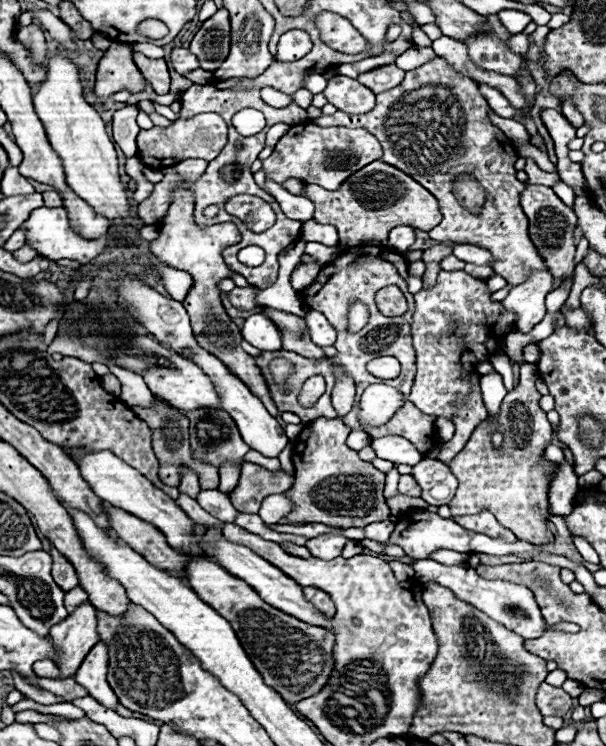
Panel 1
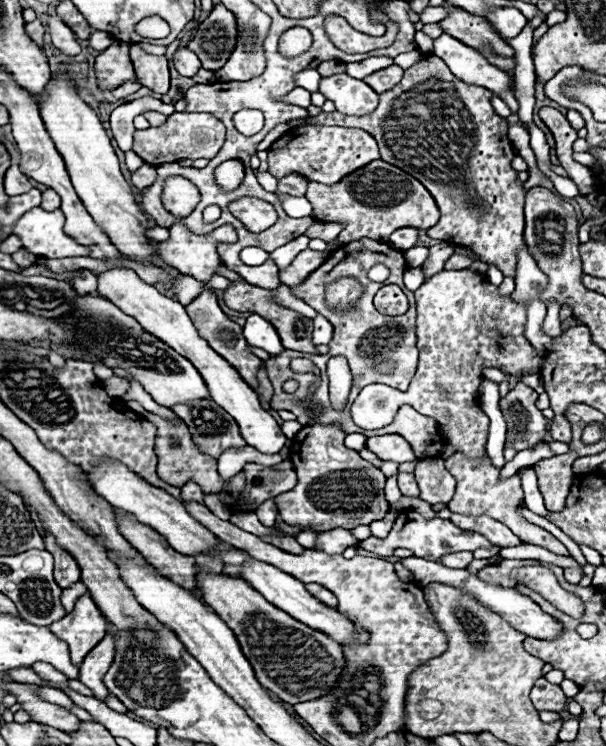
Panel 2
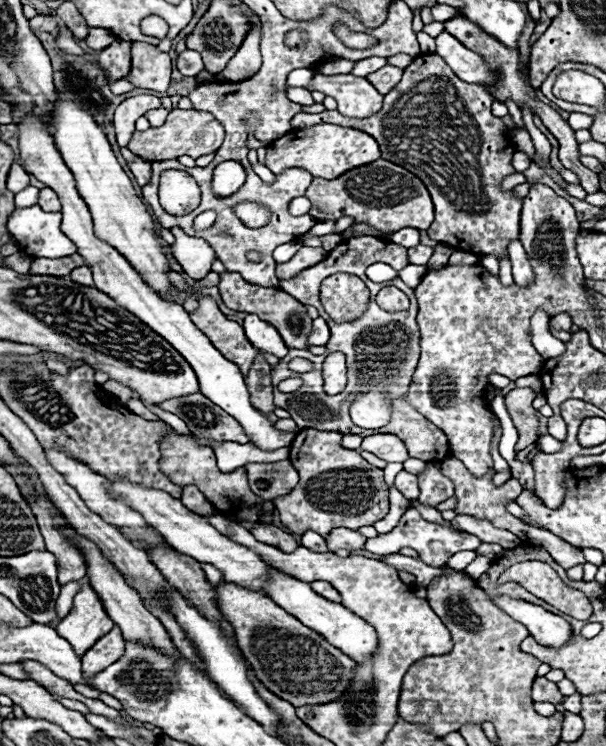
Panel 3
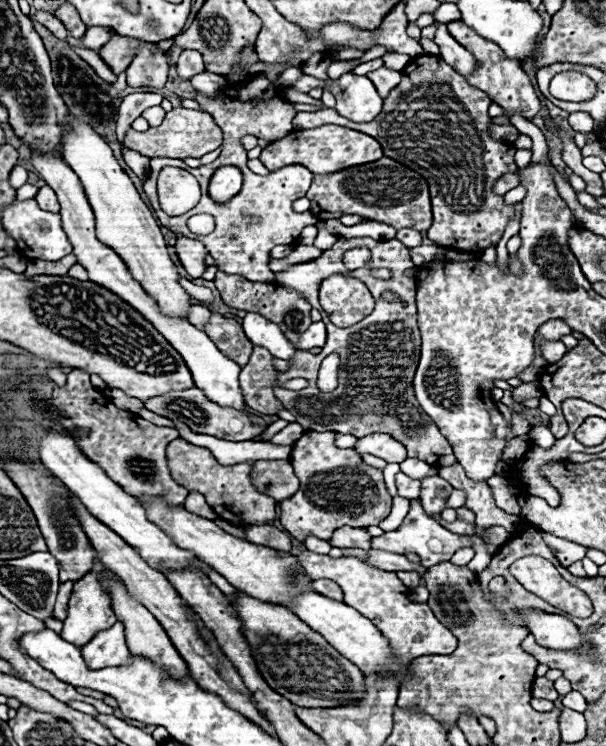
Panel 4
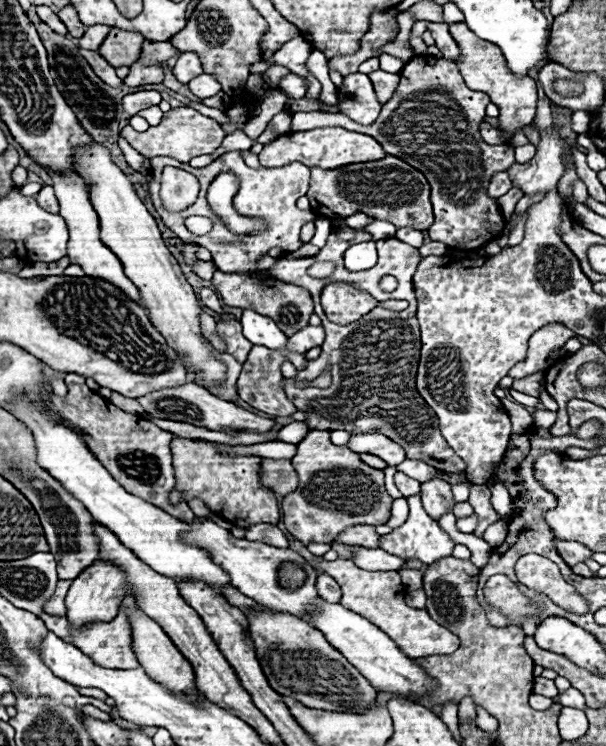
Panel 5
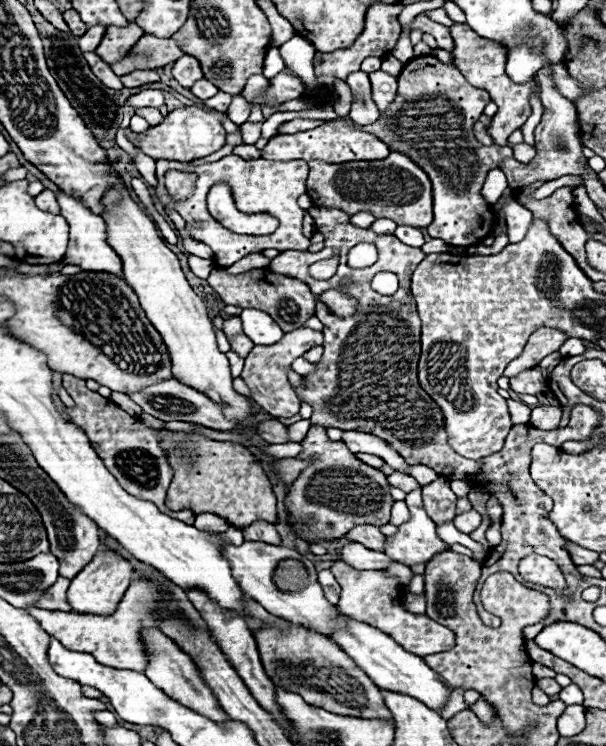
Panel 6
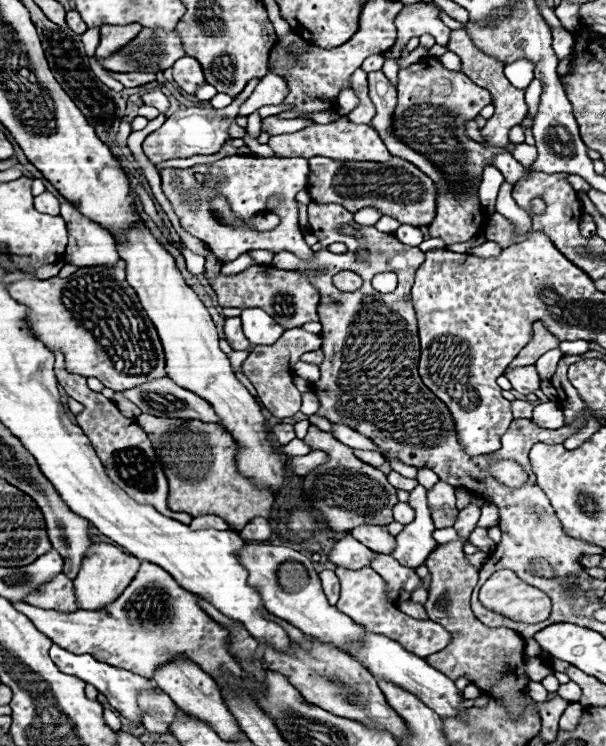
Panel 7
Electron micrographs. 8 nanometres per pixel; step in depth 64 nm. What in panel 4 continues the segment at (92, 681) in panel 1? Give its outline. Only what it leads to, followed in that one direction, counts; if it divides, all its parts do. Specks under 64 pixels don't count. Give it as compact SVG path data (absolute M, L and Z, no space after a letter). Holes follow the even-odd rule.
M116 622L112 628L98 632L86 646L82 646L82 656L88 668L122 666L130 662L130 652L124 640L124 626Z

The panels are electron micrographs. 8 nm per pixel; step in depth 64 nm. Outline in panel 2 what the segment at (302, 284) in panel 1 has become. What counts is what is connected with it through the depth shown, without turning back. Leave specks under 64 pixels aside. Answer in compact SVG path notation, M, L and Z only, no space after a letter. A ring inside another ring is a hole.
M307 248L296 256L296 260L292 262L292 266L286 272L282 272L282 282L286 282L288 286L300 284L300 282L304 282L306 276L316 270L324 261L325 258L321 252Z

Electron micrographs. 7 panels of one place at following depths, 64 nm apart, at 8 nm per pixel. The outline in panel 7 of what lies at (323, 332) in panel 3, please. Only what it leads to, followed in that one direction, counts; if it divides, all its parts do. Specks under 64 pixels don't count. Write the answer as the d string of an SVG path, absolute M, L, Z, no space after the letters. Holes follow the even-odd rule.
M301 327L286 330L276 344L272 346L254 346L254 350L248 354L246 362L242 364L242 372L246 378L254 384L256 396L260 404L276 418L290 418L300 410L300 392L292 384L292 372L294 364L300 360L300 356L306 352L314 351L322 346L322 339L303 330Z

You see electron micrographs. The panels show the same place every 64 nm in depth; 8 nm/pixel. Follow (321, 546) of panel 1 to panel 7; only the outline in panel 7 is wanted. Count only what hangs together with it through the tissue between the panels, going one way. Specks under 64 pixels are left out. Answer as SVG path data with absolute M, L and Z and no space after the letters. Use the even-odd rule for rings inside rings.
M362 524L358 528L350 530L350 536L354 536L356 540L360 540L364 546L372 548L374 552L384 552L390 554L394 548L394 536L388 534L386 526L370 526L370 524Z

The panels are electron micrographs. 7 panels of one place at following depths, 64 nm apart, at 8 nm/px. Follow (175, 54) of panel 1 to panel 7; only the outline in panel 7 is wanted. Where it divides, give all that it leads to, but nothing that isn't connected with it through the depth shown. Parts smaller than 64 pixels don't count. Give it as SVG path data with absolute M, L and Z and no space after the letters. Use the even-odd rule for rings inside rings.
M190 56L176 60L176 64L172 66L172 74L174 74L174 82L178 82L178 86L188 94L194 94L196 88L200 84L204 84L202 68L200 68L198 60L194 60Z

